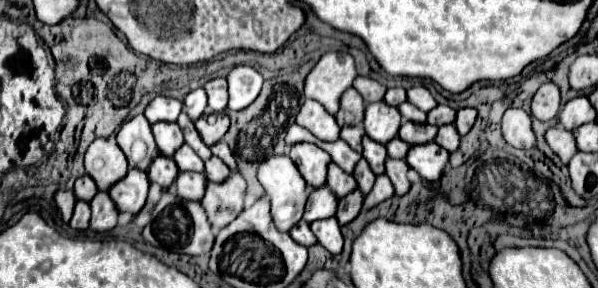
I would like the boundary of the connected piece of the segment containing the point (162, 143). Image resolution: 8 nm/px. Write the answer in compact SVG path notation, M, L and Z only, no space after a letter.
M159 122L153 124L151 128L157 148L161 150L161 154L165 156L173 156L173 152L183 144L183 132L179 130L177 124L167 124L167 122Z

